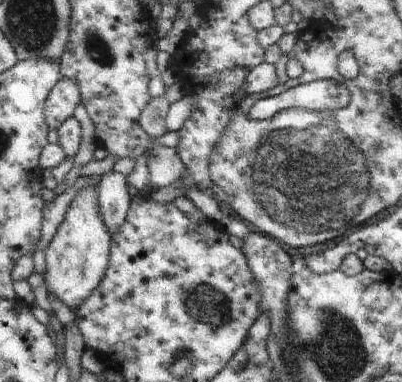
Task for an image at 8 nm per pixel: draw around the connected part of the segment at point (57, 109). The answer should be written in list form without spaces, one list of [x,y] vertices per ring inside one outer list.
[[[72,78],[60,79],[46,101],[45,113],[48,125],[58,129],[74,115],[74,111],[80,103],[81,89],[78,82]]]

